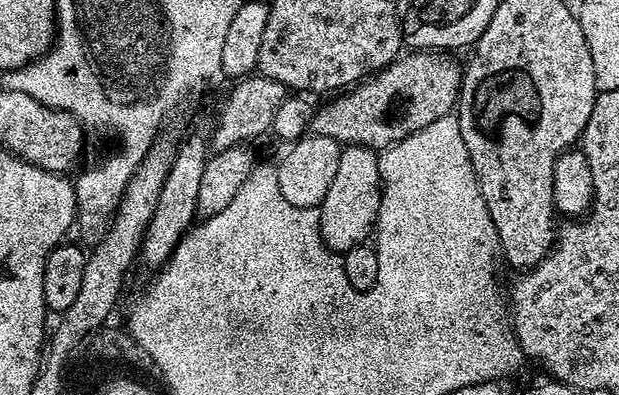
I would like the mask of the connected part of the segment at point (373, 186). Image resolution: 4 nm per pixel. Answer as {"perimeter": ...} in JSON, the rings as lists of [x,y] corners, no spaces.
{"perimeter":[[[363,145],[346,146],[340,155],[337,175],[329,185],[323,203],[318,207],[319,234],[327,248],[342,255],[364,244],[372,236],[382,198],[380,154]]]}

